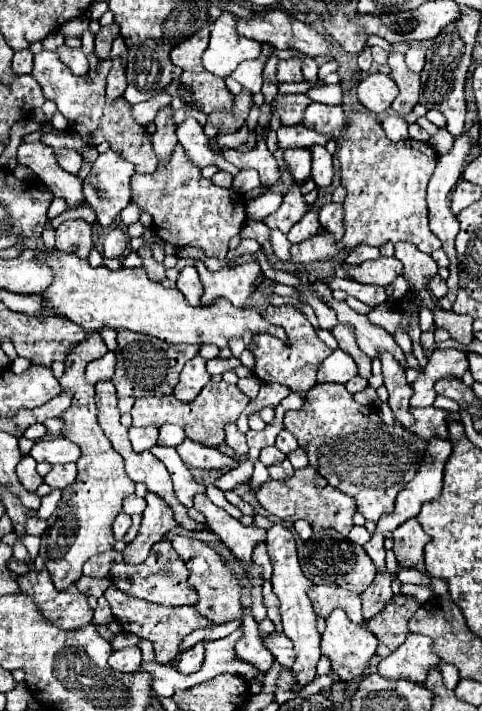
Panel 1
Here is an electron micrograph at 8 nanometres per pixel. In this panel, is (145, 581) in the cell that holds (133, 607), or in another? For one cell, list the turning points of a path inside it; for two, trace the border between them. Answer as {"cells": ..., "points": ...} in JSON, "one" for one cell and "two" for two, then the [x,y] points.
{"cells":"two","points":[[112,585],[117,586],[124,594],[143,598],[148,600],[148,602],[163,604],[167,607],[195,606]]}

